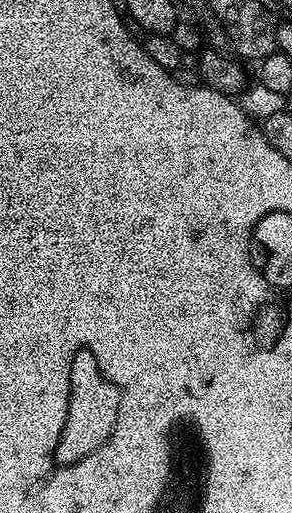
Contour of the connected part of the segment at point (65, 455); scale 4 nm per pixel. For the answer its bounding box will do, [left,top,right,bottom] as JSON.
[57,349,120,465]

